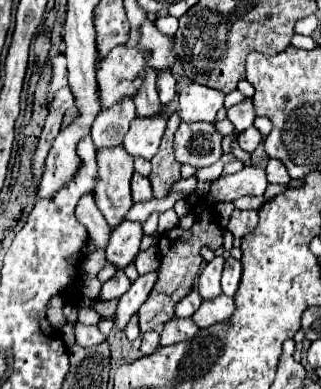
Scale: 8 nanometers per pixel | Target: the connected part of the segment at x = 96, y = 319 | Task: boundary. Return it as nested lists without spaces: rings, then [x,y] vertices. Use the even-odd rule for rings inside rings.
[[[80,308],[78,312],[78,321],[85,325],[98,324],[101,320],[101,316],[92,308]]]

